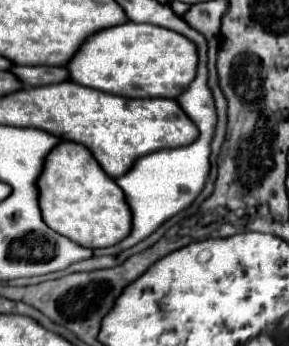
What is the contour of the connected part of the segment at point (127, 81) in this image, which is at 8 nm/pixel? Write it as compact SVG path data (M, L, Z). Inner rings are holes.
M128 22L114 30L94 34L94 38L82 46L82 54L66 68L72 82L124 98L178 98L196 78L198 52L194 42L178 32L154 24Z

